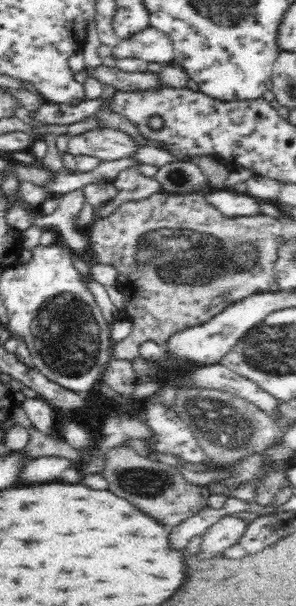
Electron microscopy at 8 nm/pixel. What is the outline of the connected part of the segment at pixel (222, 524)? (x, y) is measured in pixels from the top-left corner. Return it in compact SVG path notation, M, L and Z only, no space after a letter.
M233 516L222 517L214 523L201 537L201 549L197 553L199 559L211 559L213 555L229 549L243 537L248 524L243 519Z

